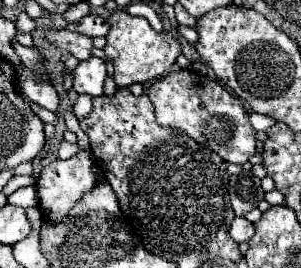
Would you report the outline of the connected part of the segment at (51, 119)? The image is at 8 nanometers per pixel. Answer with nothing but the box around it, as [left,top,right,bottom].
[28,101,58,125]

